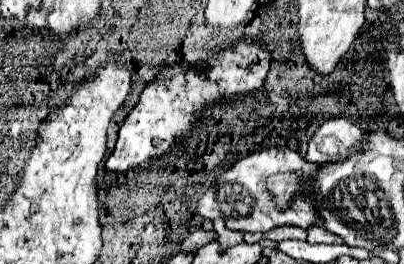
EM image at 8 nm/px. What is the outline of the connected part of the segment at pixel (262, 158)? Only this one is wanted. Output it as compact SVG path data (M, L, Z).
M271 147L251 153L235 161L227 171L223 171L215 179L215 183L197 201L197 213L209 221L223 217L225 225L237 231L269 231L279 225L297 225L301 229L309 229L319 221L313 201L309 201L307 197L297 197L297 201L293 201L293 205L287 211L279 211L273 205L269 191L265 189L265 181L273 173L299 173L301 177L311 177L315 171L317 165L305 161L297 151L289 147Z

